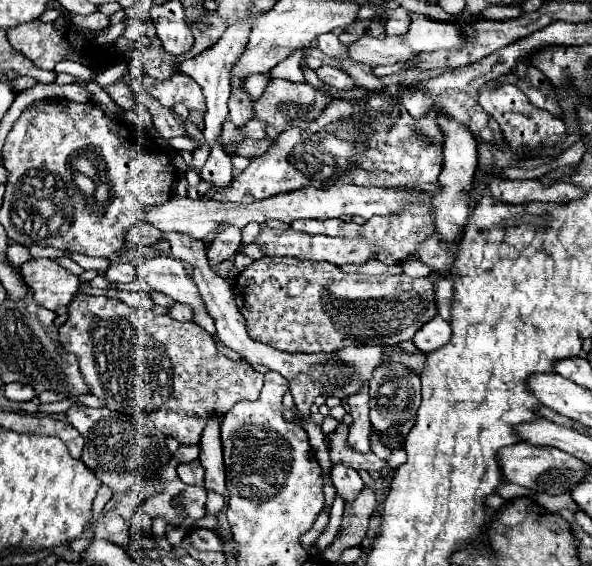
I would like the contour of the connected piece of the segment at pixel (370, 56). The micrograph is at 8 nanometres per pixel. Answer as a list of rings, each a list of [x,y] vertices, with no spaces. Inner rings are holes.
[[[361,37],[353,45],[349,45],[349,59],[355,63],[365,63],[369,67],[409,61],[415,53],[409,53],[409,49],[401,49],[397,41],[399,41],[397,37],[383,37],[383,39]]]

